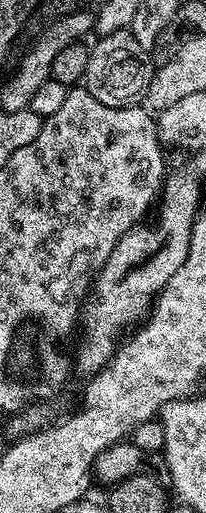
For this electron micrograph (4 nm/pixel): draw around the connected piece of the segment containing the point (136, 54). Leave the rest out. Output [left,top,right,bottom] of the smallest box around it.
[84,30,156,105]

